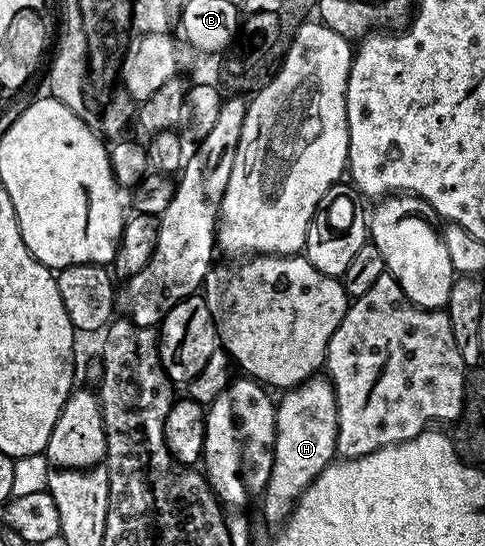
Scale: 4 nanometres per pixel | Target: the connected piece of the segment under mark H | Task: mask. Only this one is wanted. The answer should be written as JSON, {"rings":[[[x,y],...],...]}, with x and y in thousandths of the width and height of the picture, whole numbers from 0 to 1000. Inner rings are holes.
{"rings":[[[645,687],[627,703],[590,712],[577,725],[584,727],[573,727],[567,744],[567,844],[555,883],[538,903],[540,951],[565,963],[581,963],[600,947],[610,916],[621,912],[625,899],[658,874],[662,861],[670,861],[670,853],[678,853],[695,835],[695,729],[672,687]]]}

